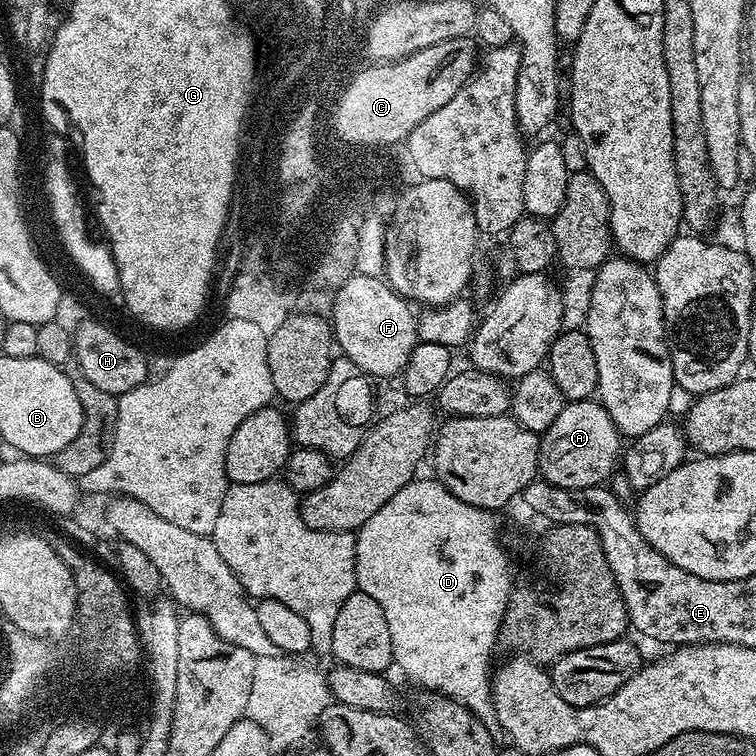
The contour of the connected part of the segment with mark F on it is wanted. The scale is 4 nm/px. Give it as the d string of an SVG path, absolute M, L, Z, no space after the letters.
M353 273L339 288L330 313L330 323L337 347L343 357L354 362L373 379L401 375L420 339L418 318L409 301L393 291L385 279L378 276Z

